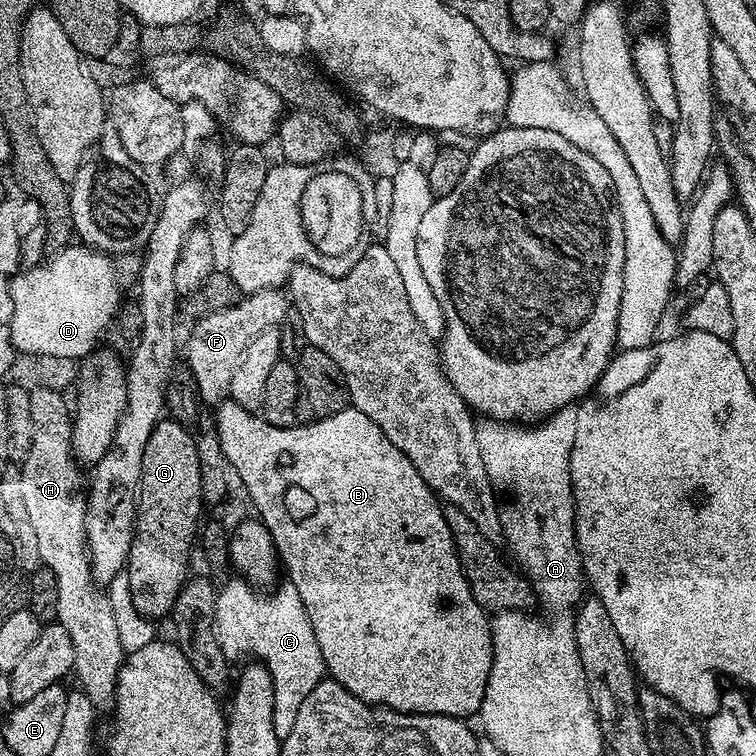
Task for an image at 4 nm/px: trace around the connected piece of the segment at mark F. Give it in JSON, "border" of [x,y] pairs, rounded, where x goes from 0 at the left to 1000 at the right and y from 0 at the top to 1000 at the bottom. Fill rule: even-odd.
{"border":[[[370,381],[341,384],[324,390],[321,396],[319,402],[312,399],[291,413],[263,419],[249,444],[249,456],[245,460],[242,456],[241,471],[249,475],[259,522],[271,536],[290,536],[303,522],[302,501],[307,497],[310,479],[315,479],[320,463],[325,463],[325,458],[331,458],[353,434],[364,435],[384,406],[382,393]]]}

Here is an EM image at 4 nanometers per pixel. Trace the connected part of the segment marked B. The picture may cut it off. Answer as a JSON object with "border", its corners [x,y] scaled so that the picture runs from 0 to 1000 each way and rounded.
{"border":[[[302,526],[295,530],[284,541],[286,556],[283,554],[283,565],[291,589],[296,597],[296,604],[302,607],[302,618],[315,634],[323,639],[323,646],[328,649],[328,656],[333,660],[333,667],[339,671],[337,681],[345,693],[352,694],[357,701],[357,712],[365,724],[365,733],[369,745],[381,755],[378,762],[380,771],[386,772],[394,780],[394,791],[399,791],[399,802],[405,807],[405,812],[410,817],[410,828],[415,828],[415,844],[421,844],[421,860],[426,860],[426,870],[433,893],[451,905],[458,913],[463,913],[463,918],[468,918],[479,929],[485,931],[501,931],[505,937],[520,937],[524,942],[540,942],[545,947],[601,947],[604,950],[628,948],[638,934],[638,923],[643,918],[643,902],[648,897],[648,881],[651,880],[651,828],[648,824],[647,811],[638,802],[632,802],[632,796],[627,791],[627,786],[619,774],[619,766],[614,763],[614,755],[608,747],[608,739],[603,731],[603,724],[598,716],[595,706],[595,696],[590,696],[590,685],[587,684],[587,673],[583,663],[575,651],[567,646],[566,639],[558,632],[558,627],[553,627],[553,622],[548,622],[548,616],[542,611],[542,606],[537,606],[537,601],[532,601],[532,595],[526,595],[526,590],[521,590],[521,585],[516,585],[516,579],[511,579],[511,574],[505,574],[505,569],[500,569],[500,563],[495,563],[495,558],[489,558],[489,553],[484,553],[484,548],[479,548],[472,540],[458,538],[447,548],[442,548],[437,553],[426,553],[411,558],[397,558],[384,566],[369,566],[357,558],[349,556],[348,549],[328,545],[320,536],[312,533],[311,529]]]}

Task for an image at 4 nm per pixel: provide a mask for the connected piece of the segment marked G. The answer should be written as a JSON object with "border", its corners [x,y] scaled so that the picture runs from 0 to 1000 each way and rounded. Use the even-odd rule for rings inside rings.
{"border":[[[213,553],[188,601],[180,700],[167,747],[177,802],[187,813],[208,817],[226,811],[238,776],[250,761],[249,739],[254,730],[257,735],[257,716],[267,693],[265,676],[269,672],[272,672],[272,663],[258,575],[235,557]]]}

